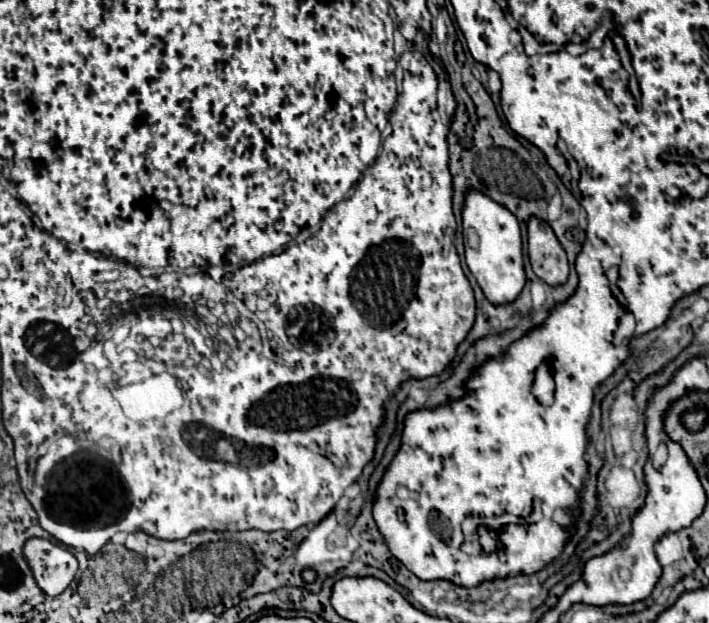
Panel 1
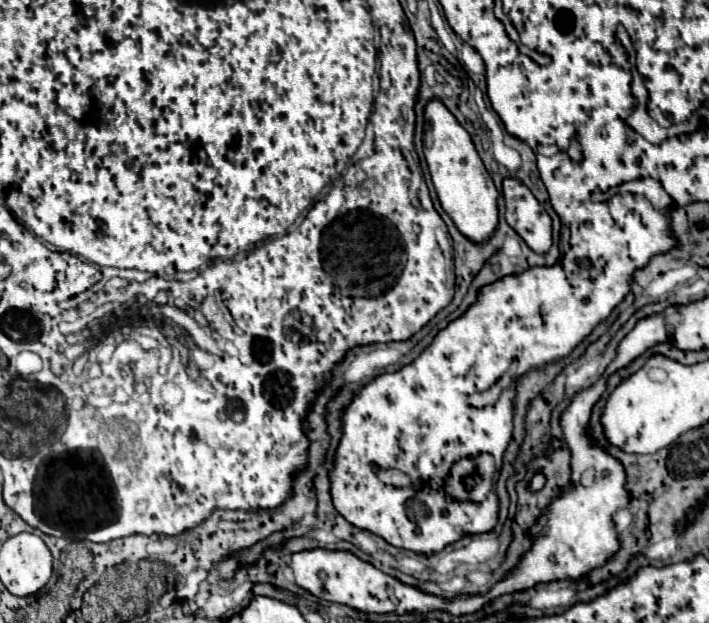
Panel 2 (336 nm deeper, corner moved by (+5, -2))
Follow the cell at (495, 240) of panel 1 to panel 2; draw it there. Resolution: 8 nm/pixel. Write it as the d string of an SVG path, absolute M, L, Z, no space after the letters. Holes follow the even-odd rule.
M430 101L426 105L426 129L424 129L424 157L432 175L442 209L454 221L458 231L472 243L484 243L492 239L498 227L498 191L478 157L468 131L456 121L456 117L440 103Z

